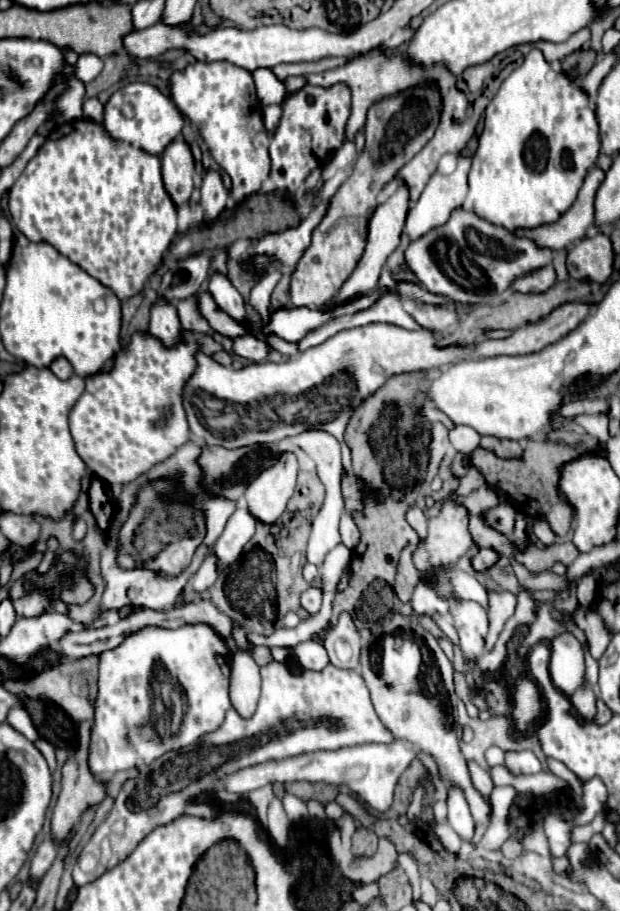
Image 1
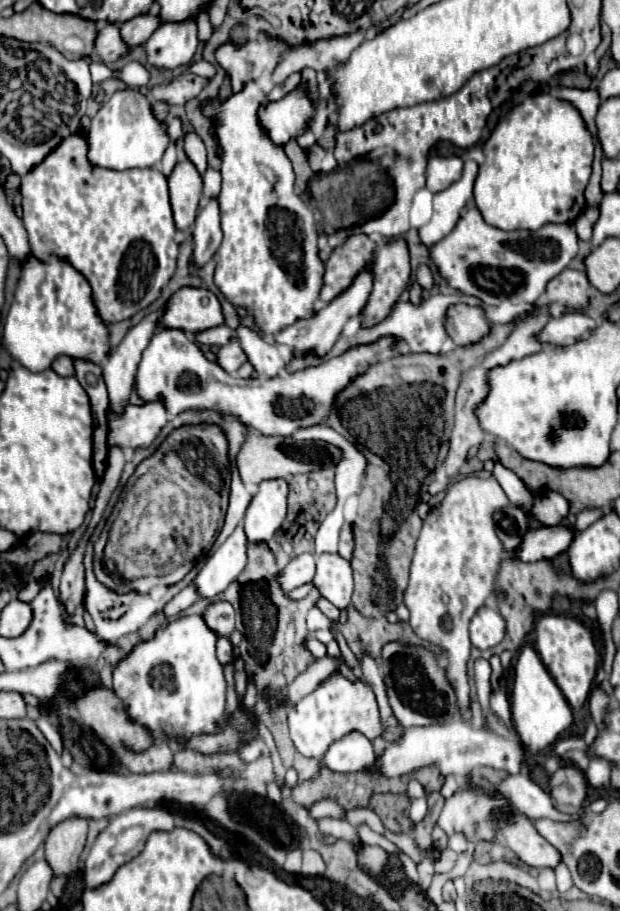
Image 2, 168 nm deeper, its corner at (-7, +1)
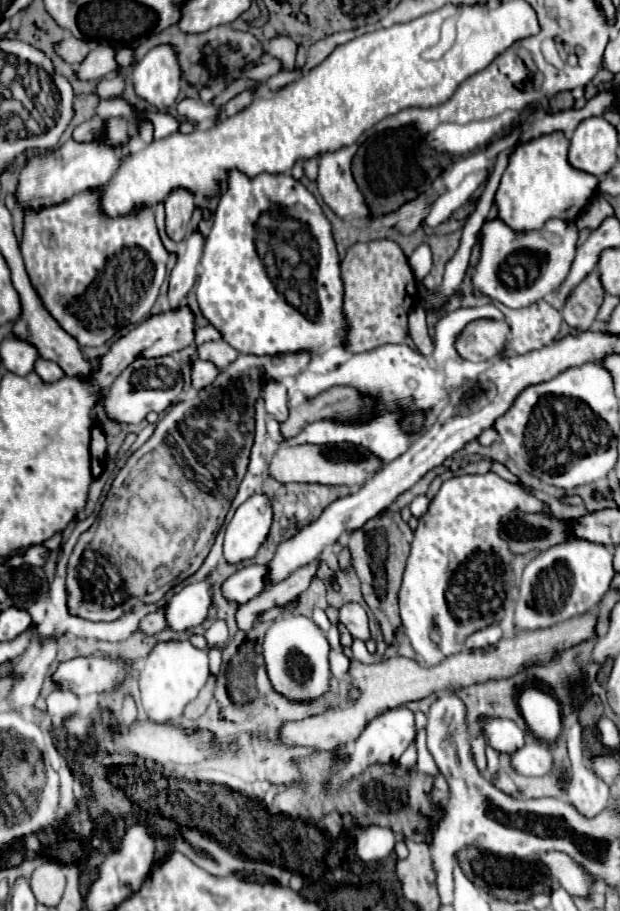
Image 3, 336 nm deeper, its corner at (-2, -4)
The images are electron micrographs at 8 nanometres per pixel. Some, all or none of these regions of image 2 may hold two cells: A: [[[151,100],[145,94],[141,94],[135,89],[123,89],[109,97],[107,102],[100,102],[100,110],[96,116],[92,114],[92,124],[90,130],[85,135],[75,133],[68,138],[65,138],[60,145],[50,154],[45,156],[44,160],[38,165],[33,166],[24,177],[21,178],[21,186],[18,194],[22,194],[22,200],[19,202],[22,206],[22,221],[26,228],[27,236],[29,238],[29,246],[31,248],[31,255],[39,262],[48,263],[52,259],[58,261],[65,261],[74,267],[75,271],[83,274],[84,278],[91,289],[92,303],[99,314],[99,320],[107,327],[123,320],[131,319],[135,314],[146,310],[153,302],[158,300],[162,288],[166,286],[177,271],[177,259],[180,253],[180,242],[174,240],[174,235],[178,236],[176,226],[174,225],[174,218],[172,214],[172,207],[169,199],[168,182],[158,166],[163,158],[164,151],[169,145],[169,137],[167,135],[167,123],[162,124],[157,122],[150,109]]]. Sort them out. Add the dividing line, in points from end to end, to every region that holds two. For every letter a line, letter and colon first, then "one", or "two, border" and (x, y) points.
A: two, border (85, 135), (86, 160), (92, 166), (105, 167), (108, 170), (157, 168)

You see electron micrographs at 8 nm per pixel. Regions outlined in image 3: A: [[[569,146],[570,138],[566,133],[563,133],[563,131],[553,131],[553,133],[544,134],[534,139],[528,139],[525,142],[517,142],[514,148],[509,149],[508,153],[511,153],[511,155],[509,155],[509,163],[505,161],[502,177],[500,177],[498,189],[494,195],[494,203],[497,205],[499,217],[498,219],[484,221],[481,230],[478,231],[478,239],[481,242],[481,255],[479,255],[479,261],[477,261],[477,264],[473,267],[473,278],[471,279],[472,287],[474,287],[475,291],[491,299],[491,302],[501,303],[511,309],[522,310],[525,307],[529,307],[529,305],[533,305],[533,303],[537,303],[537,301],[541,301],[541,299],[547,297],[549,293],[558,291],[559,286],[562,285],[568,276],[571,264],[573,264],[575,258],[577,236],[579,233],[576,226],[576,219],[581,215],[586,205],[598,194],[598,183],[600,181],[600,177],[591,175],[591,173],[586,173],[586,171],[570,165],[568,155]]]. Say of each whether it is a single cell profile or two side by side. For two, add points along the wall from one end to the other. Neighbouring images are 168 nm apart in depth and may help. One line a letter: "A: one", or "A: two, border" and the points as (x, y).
A: two, border (498, 219), (519, 232), (537, 229), (553, 218), (575, 222)

